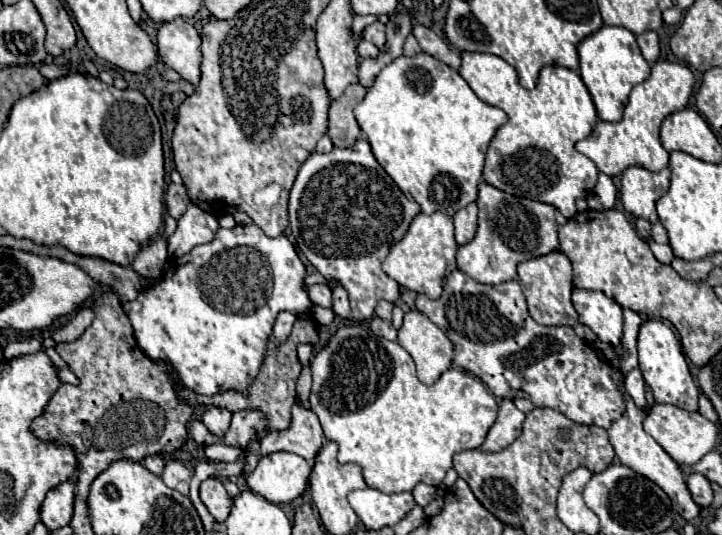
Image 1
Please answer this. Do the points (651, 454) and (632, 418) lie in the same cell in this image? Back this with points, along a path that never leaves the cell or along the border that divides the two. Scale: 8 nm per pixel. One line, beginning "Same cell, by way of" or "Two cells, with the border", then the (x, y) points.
Same cell, by way of (642, 438)

